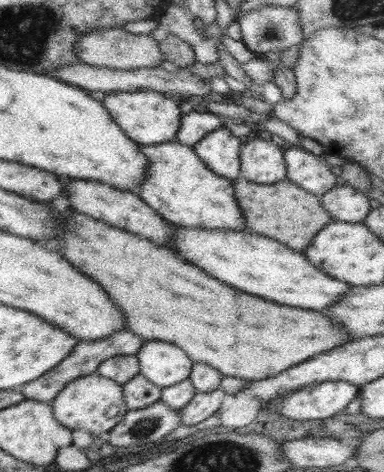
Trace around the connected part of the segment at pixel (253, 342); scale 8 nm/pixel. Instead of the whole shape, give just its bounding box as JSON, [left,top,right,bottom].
[47,209,356,381]

